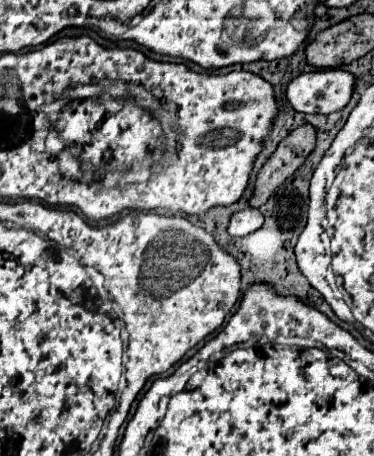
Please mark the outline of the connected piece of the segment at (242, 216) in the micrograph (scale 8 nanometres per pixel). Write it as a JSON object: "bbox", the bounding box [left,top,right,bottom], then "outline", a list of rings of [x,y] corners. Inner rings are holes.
{"bbox":[228,208,264,238],"outline":[[[246,208],[246,210],[232,214],[228,234],[234,238],[242,238],[242,236],[248,236],[248,234],[256,232],[258,228],[262,228],[262,224],[264,224],[264,216],[260,214],[260,210]]]}

